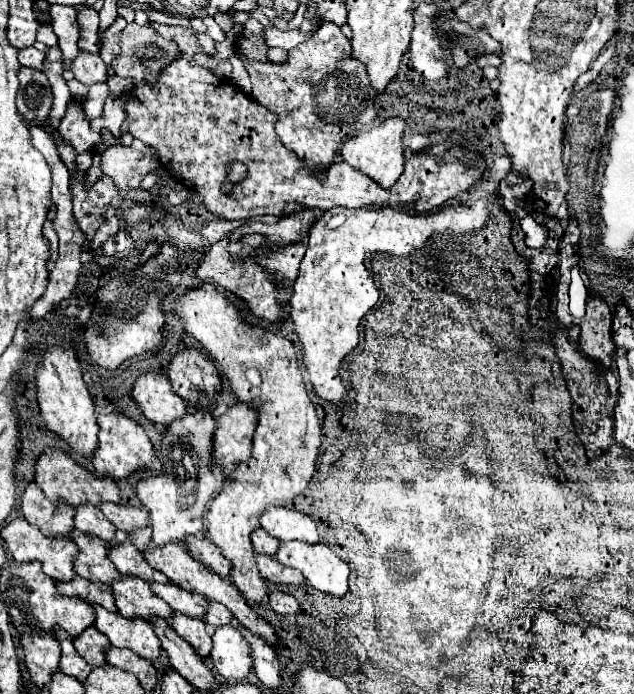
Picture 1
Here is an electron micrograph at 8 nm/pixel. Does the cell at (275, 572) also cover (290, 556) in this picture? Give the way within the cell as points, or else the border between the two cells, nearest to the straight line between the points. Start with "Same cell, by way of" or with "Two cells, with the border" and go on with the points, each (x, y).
Two cells, with the border (275, 558), (280, 563), (283, 563), (286, 567), (293, 567), (294, 569), (297, 569), (306, 578), (306, 584)

